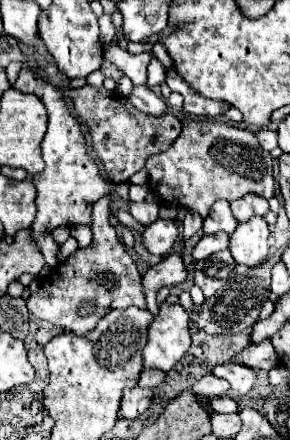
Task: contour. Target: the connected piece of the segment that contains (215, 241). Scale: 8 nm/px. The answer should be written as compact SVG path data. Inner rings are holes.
M214 233L214 235L204 235L200 241L198 241L198 245L196 245L196 249L192 251L192 257L196 259L196 261L200 261L200 259L206 259L206 257L210 257L212 253L216 253L216 251L222 251L222 249L228 249L228 235L226 233Z

